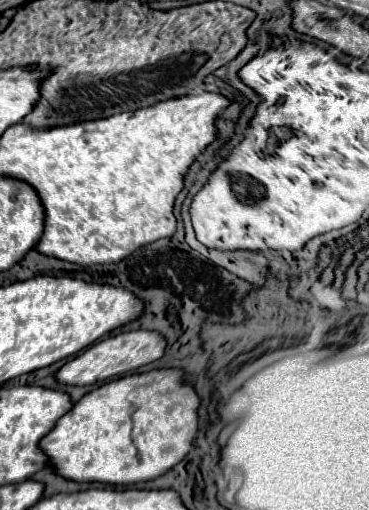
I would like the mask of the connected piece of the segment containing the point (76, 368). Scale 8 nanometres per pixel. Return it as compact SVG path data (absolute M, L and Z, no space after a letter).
M135 330L135 332L121 332L103 340L97 340L89 348L81 350L73 360L65 362L53 376L61 384L73 384L73 386L89 386L95 382L105 382L113 376L121 376L127 372L133 372L135 368L149 364L157 358L161 358L165 352L165 340L157 332L147 330Z

